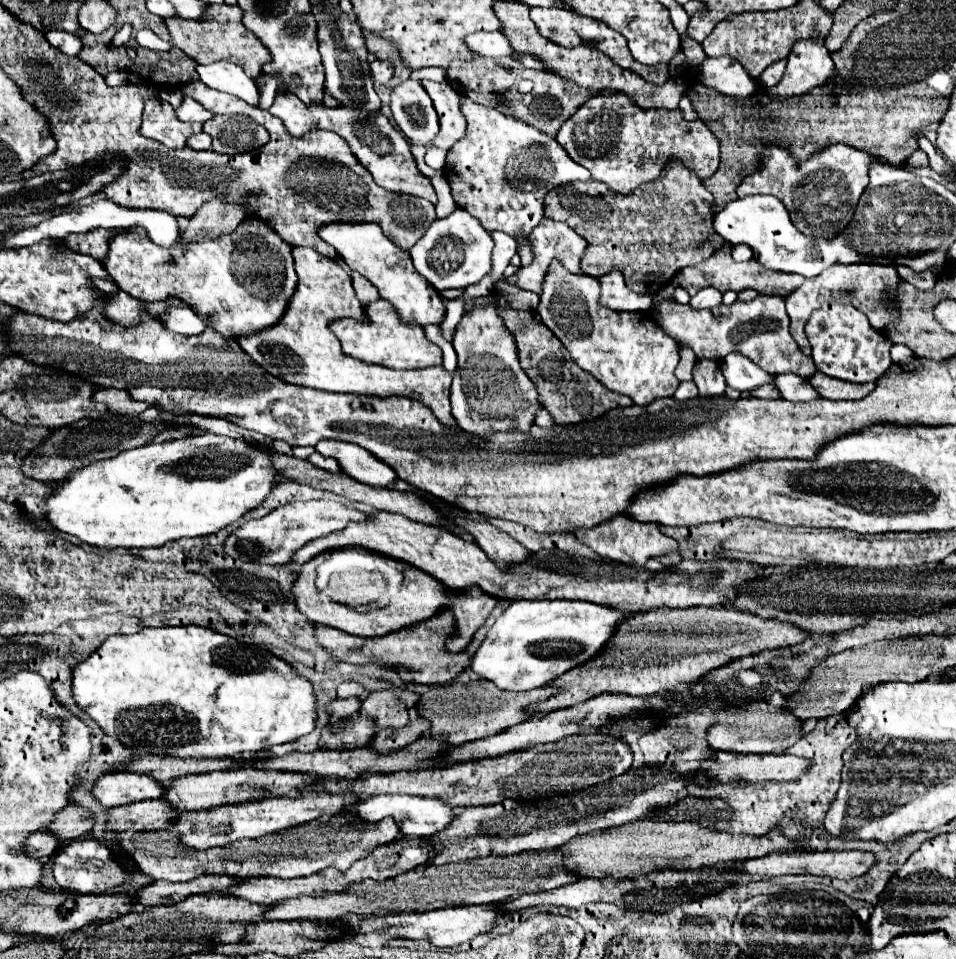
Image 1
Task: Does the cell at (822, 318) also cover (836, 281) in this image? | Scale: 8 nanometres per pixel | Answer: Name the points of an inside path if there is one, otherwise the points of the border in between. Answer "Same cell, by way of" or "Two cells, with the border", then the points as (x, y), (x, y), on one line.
Two cells, with the border (811, 356), (811, 346), (805, 333), (805, 327), (810, 316), (819, 307), (828, 302), (841, 302), (854, 306), (861, 313), (864, 313), (865, 317)

